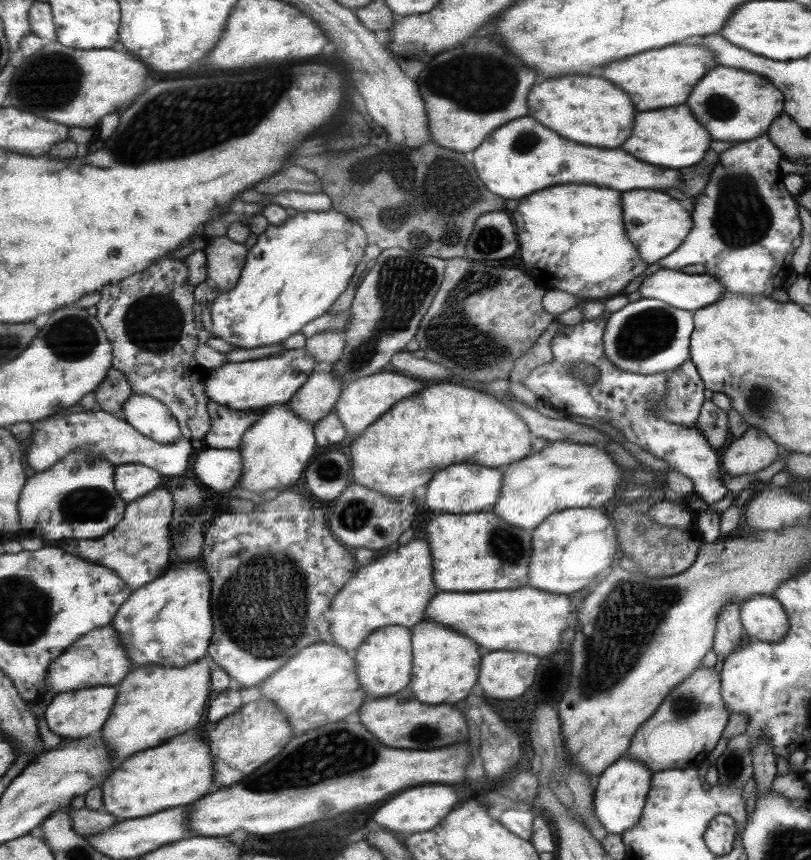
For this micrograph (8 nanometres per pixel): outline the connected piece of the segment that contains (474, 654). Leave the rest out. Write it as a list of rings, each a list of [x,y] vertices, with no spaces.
[[[424,620],[422,623],[410,628],[414,633],[414,670],[416,680],[411,679],[410,687],[416,700],[424,704],[461,704],[462,700],[470,694],[478,680],[480,672],[480,654],[478,646],[460,636],[448,626],[440,626],[434,622]]]

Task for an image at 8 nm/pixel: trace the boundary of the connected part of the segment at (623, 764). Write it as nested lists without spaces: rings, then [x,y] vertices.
[[[627,754],[602,772],[593,796],[593,806],[595,816],[602,823],[603,833],[612,832],[622,836],[624,831],[631,830],[640,822],[644,808],[647,807],[653,775],[646,764],[630,758]]]

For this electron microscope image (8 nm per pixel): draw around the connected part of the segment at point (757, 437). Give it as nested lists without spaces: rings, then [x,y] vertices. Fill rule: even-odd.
[[[751,426],[724,451],[724,468],[730,476],[752,474],[779,459],[777,441],[760,428]]]

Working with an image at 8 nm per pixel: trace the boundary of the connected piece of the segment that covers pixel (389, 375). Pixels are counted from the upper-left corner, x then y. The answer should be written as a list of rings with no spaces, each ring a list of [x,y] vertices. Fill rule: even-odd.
[[[382,371],[375,375],[364,376],[348,383],[343,388],[341,397],[336,401],[334,411],[344,426],[349,437],[358,437],[366,431],[370,424],[374,424],[384,412],[388,412],[392,406],[396,406],[398,400],[407,399],[414,392],[420,391],[422,384],[406,378],[406,375],[395,371]]]

